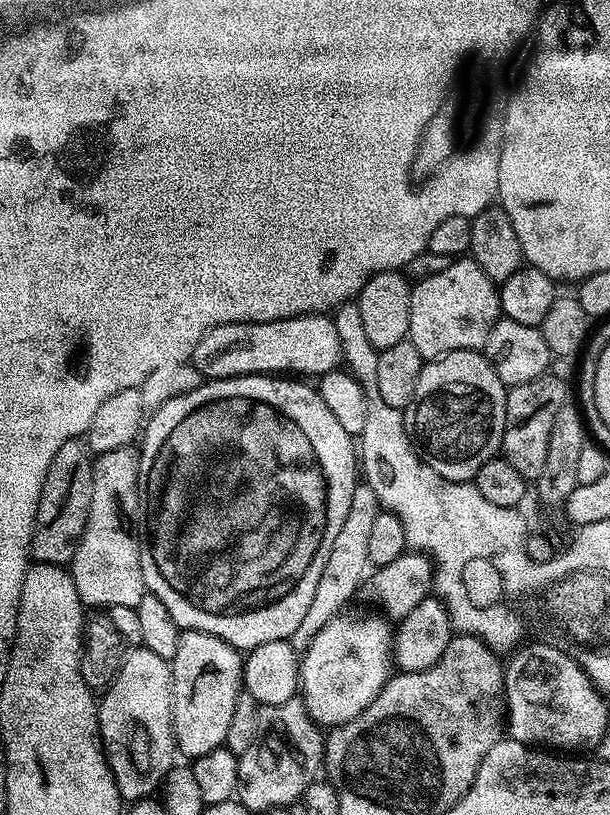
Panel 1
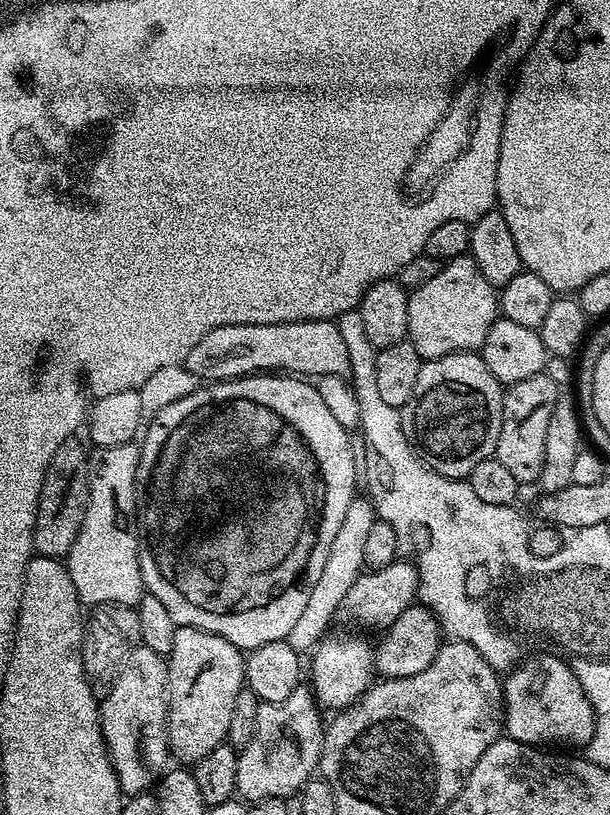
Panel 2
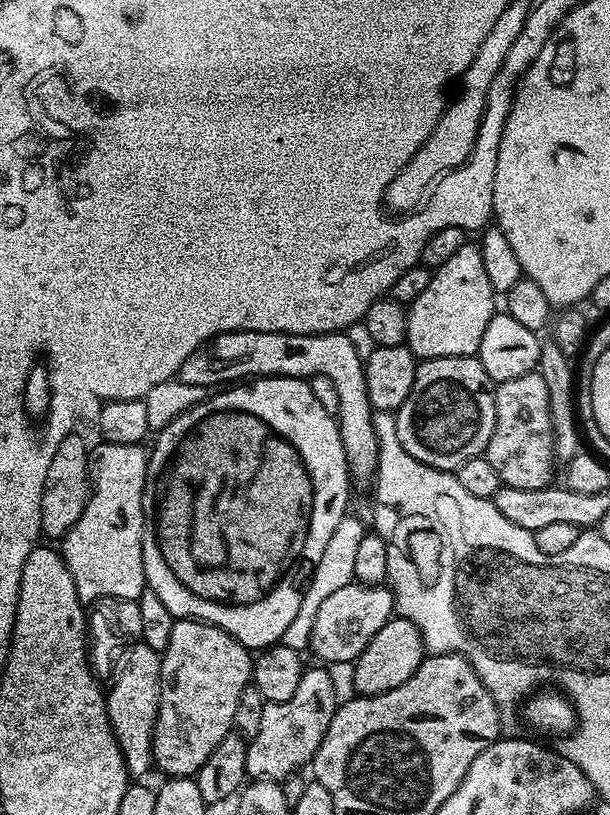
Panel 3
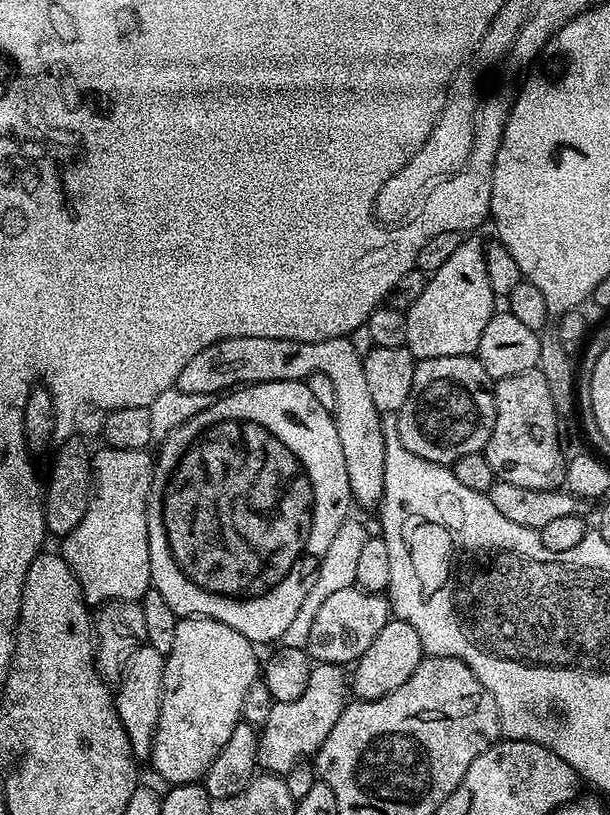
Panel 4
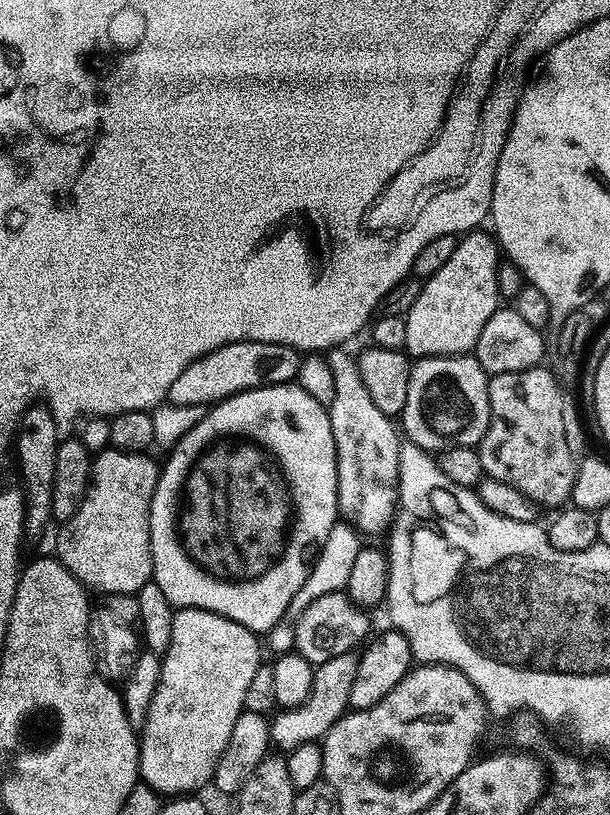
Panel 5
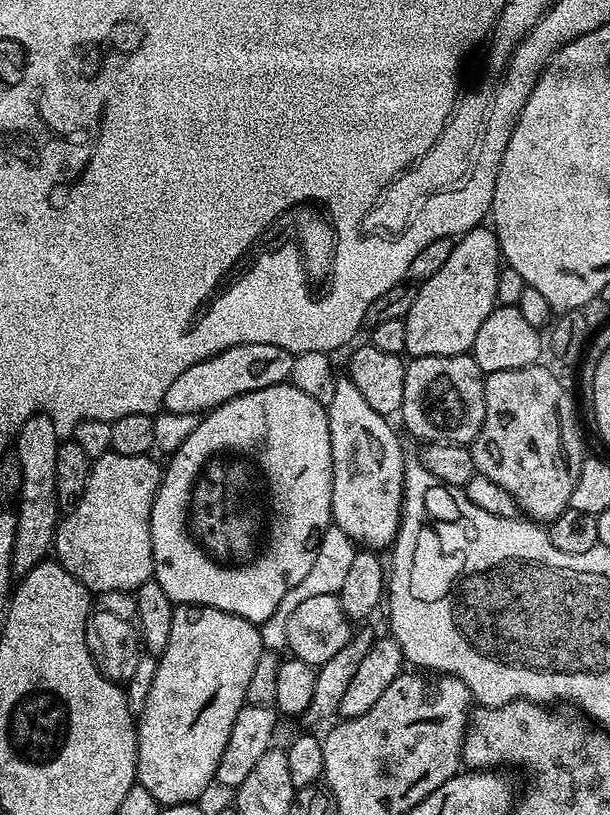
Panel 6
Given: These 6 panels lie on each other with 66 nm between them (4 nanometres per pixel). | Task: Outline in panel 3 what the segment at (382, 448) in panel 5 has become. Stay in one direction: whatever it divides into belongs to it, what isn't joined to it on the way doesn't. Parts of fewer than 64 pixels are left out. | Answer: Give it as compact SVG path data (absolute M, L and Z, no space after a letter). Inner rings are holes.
M328 332L326 335L300 335L298 344L299 379L312 380L314 376L328 378L334 388L338 410L336 416L340 425L340 437L346 450L348 467L356 477L373 477L378 458L377 432L374 430L374 409L366 392L366 378L362 354L360 356L353 340L346 332Z

